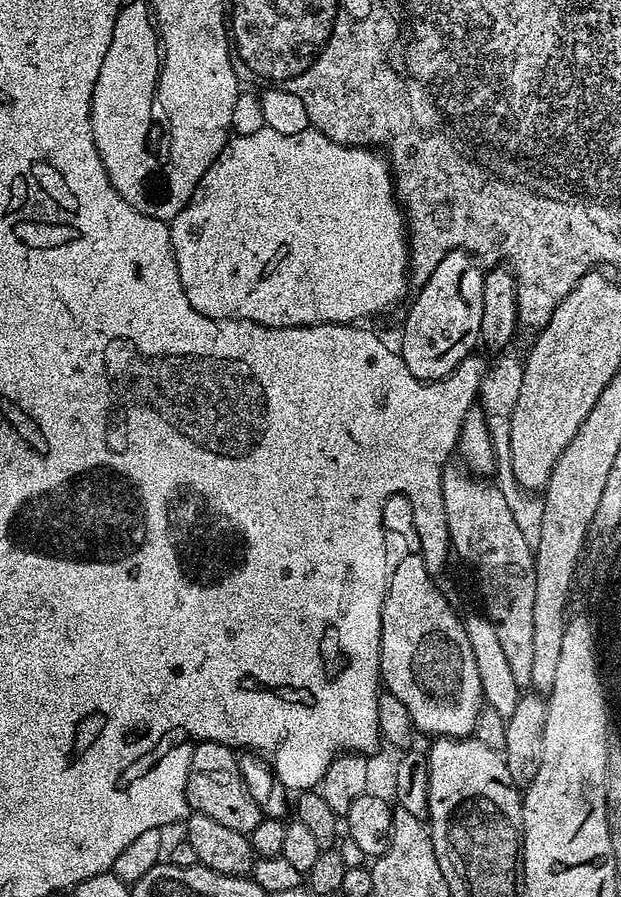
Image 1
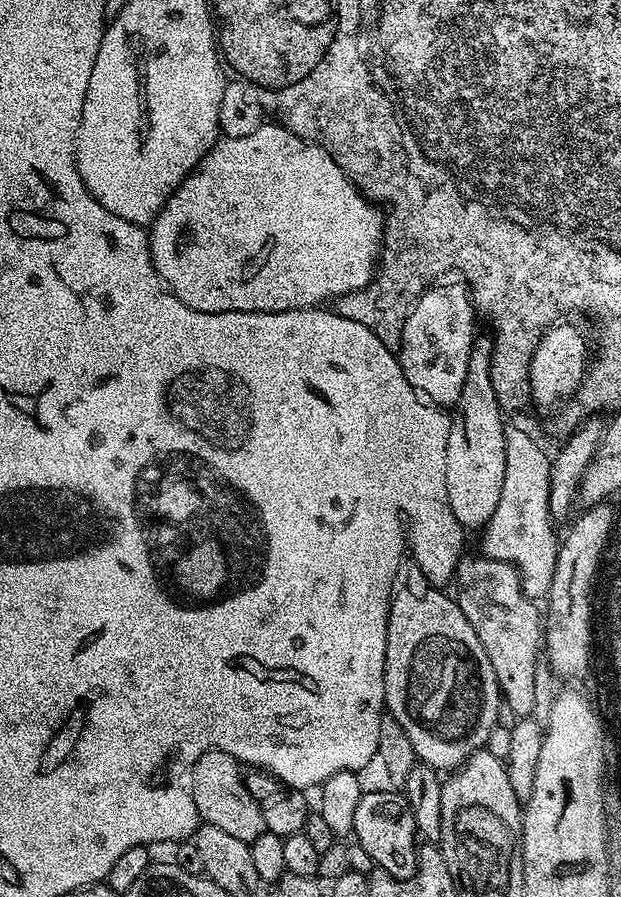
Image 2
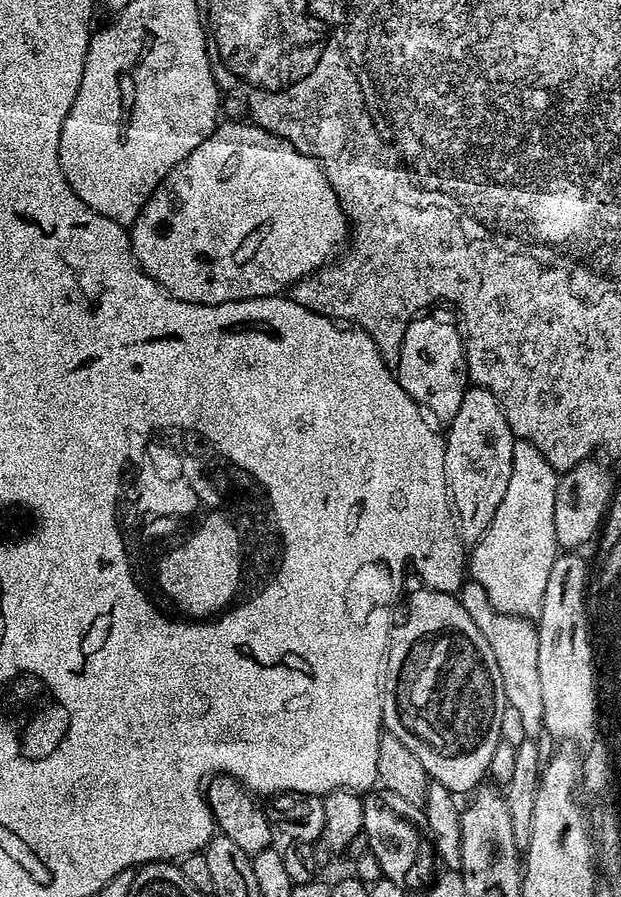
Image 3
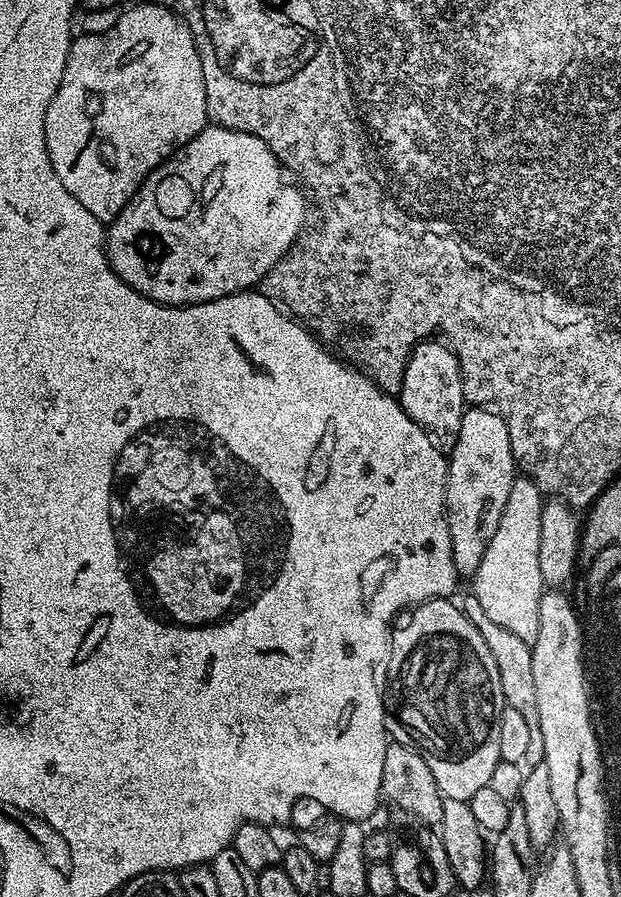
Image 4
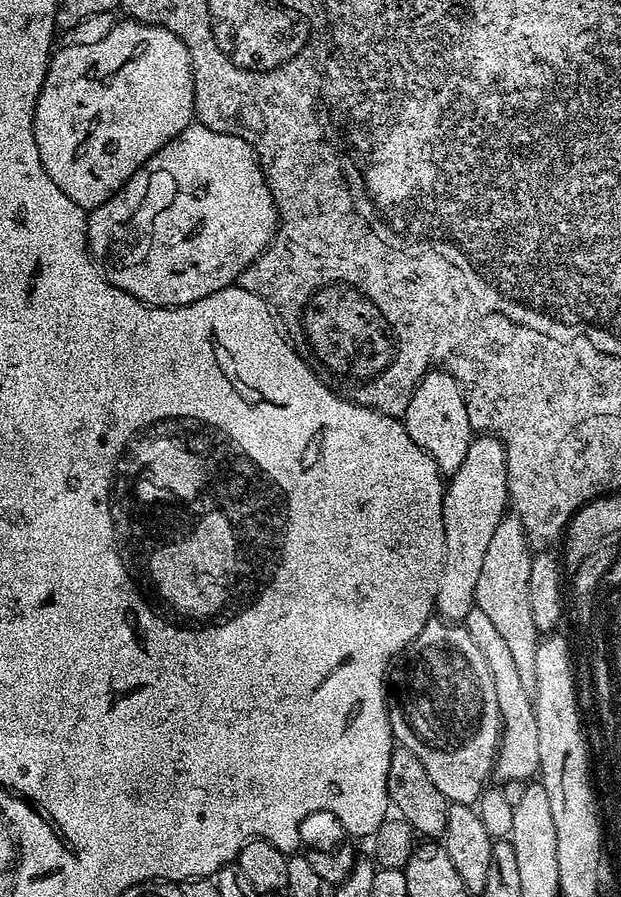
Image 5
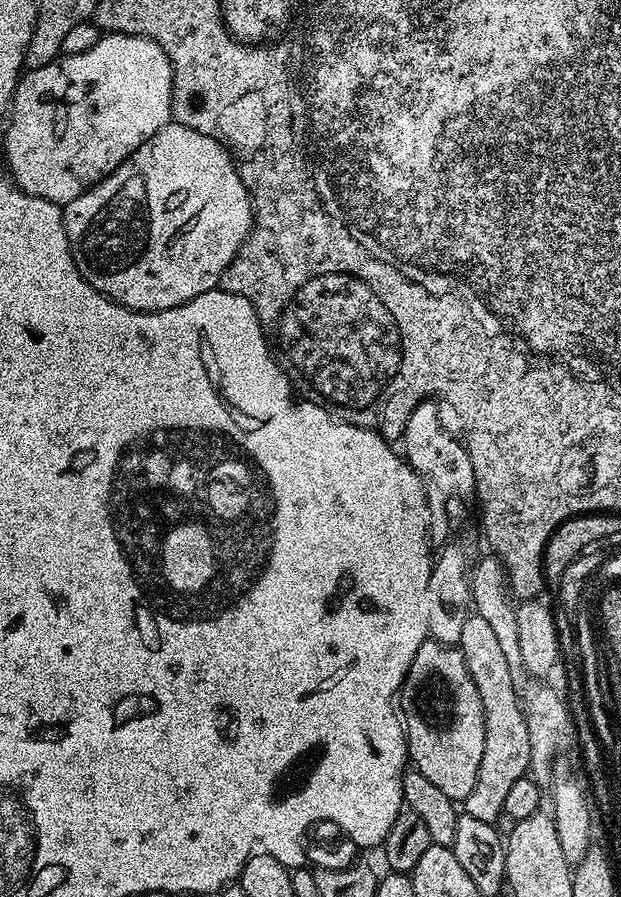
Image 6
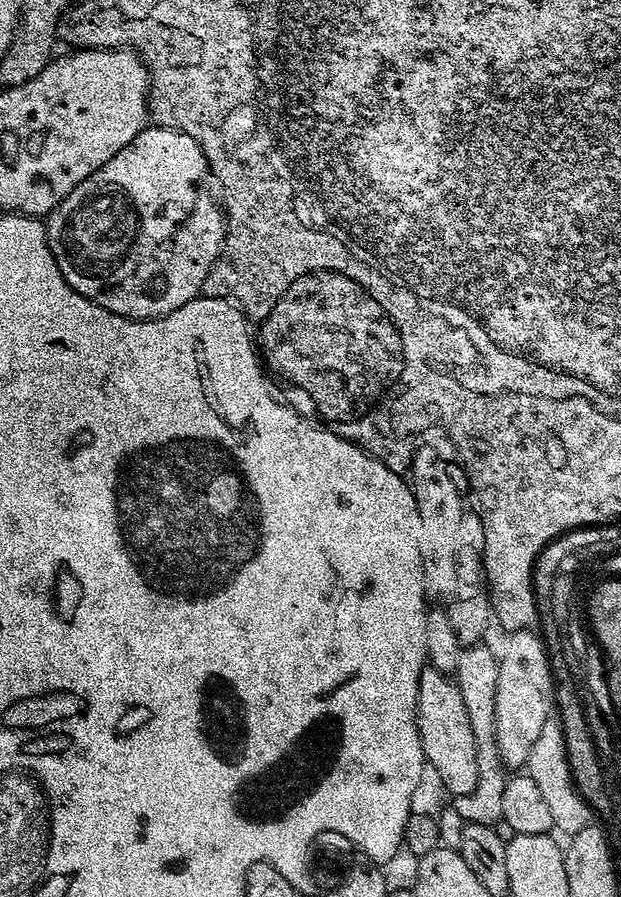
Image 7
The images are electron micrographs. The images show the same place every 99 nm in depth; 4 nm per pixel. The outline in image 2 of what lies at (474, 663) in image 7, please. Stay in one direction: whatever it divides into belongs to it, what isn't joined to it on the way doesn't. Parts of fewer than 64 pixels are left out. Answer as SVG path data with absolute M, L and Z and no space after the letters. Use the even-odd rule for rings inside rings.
M483 554L476 557L465 555L456 567L455 584L456 605L462 614L466 614L466 622L474 626L474 634L478 634L482 650L486 650L486 658L490 658L490 666L494 666L503 701L514 710L517 718L531 717L535 704L536 673L542 668L540 656L542 660L545 625L537 601L531 600L524 592L520 571L512 564L489 560Z

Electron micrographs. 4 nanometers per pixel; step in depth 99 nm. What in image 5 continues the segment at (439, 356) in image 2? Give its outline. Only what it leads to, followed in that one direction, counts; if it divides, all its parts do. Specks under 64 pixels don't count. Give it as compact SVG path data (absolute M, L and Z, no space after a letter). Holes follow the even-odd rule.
M430 370L416 383L402 423L406 434L410 434L410 438L414 438L414 442L434 458L441 473L451 474L462 466L462 458L466 458L474 433L470 426L470 414L466 414L464 390L449 372Z

